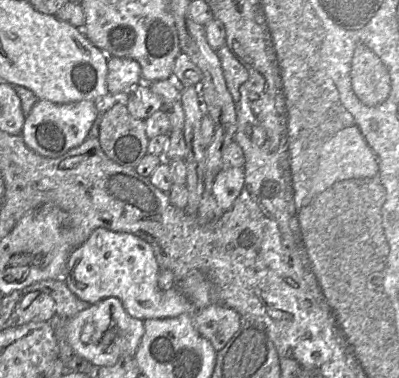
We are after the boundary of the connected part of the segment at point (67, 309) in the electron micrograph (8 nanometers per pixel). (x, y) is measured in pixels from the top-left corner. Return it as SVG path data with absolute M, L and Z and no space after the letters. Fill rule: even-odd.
M47 279L33 283L21 290L21 297L33 291L50 295L55 303L55 313L62 317L72 317L90 306L75 296L63 279Z

